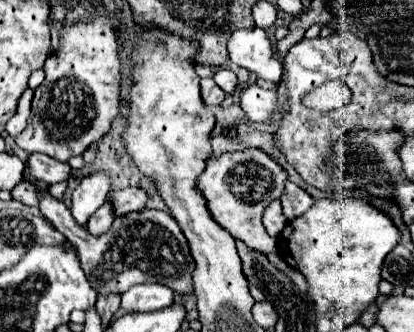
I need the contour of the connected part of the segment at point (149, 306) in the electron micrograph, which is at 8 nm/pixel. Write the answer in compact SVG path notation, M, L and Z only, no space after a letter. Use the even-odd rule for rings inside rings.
M138 284L122 294L122 308L126 312L154 312L172 302L174 292L164 284Z

